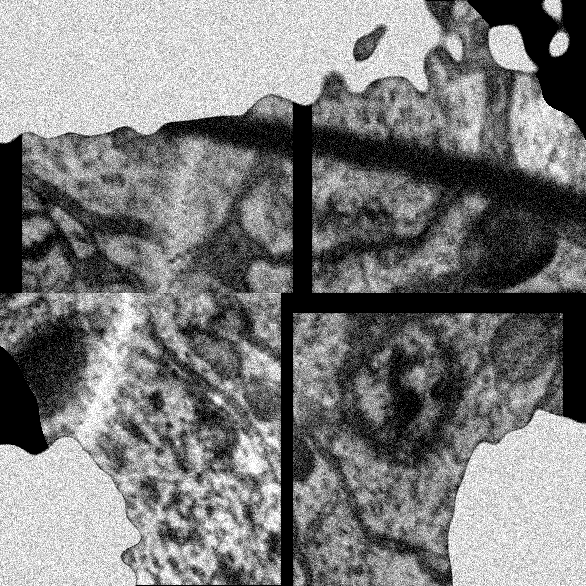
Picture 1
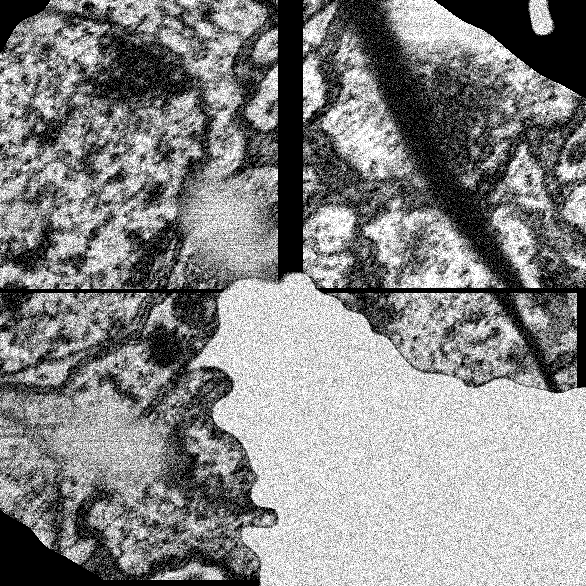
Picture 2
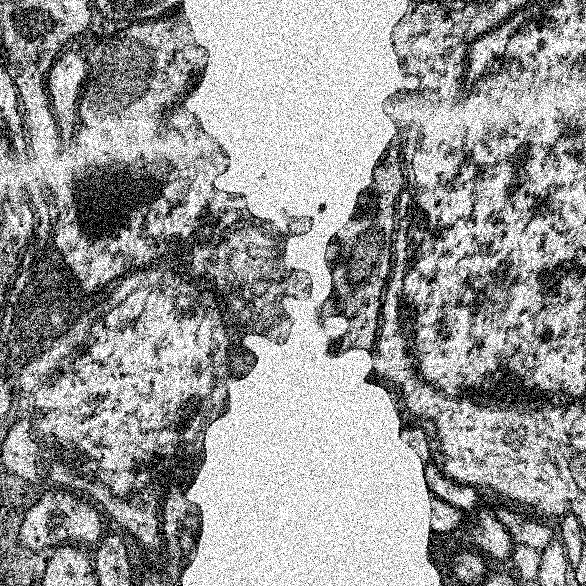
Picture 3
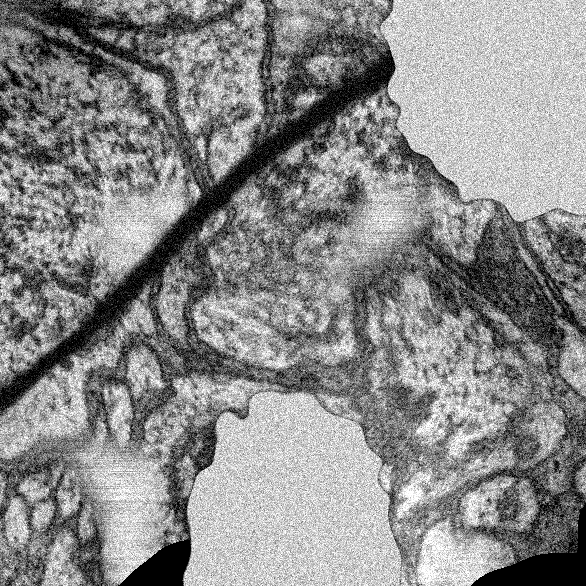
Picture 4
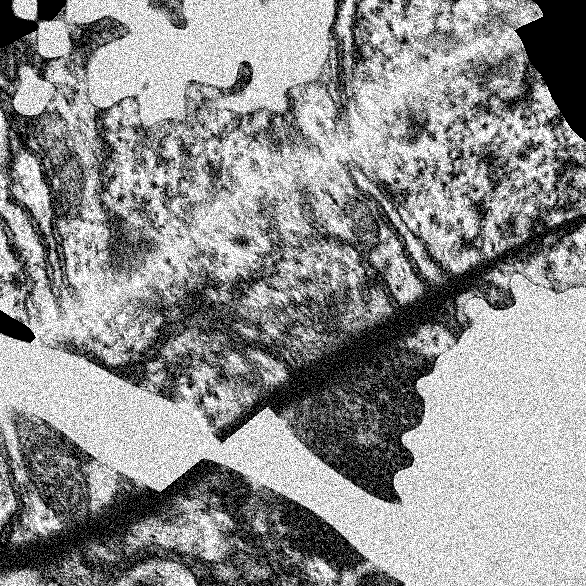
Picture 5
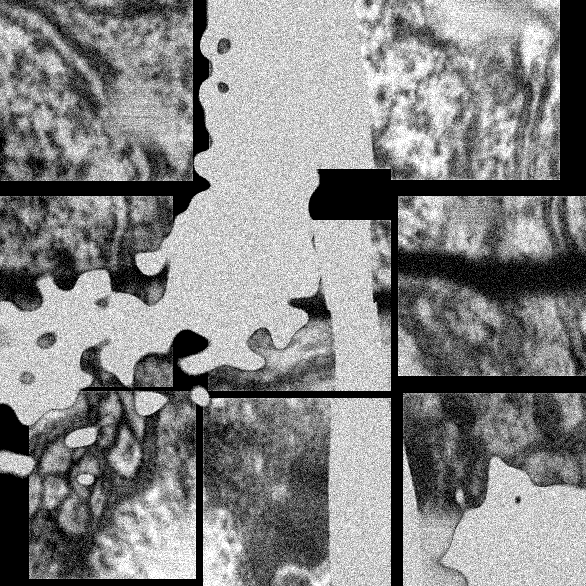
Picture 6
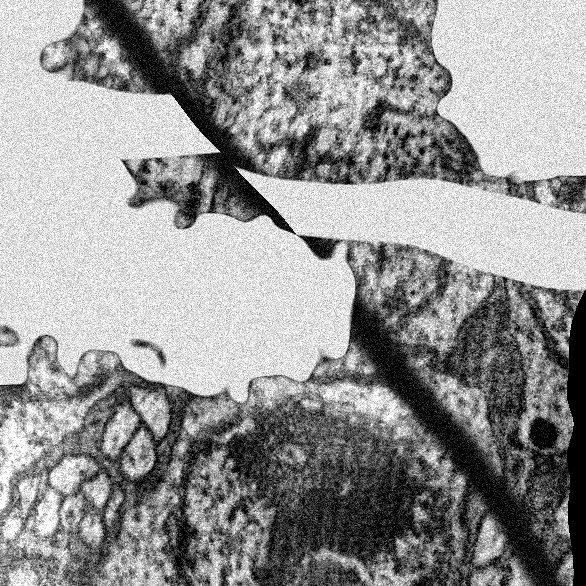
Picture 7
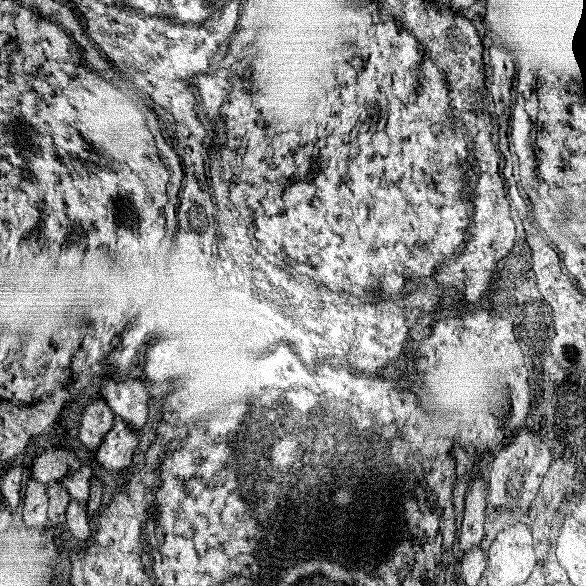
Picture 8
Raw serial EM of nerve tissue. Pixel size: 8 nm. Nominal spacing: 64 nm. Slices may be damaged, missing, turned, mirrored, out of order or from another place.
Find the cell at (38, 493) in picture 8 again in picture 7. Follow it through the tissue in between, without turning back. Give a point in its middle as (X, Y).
(48, 521)

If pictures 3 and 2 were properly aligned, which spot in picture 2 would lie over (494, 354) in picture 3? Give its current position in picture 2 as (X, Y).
(132, 100)

